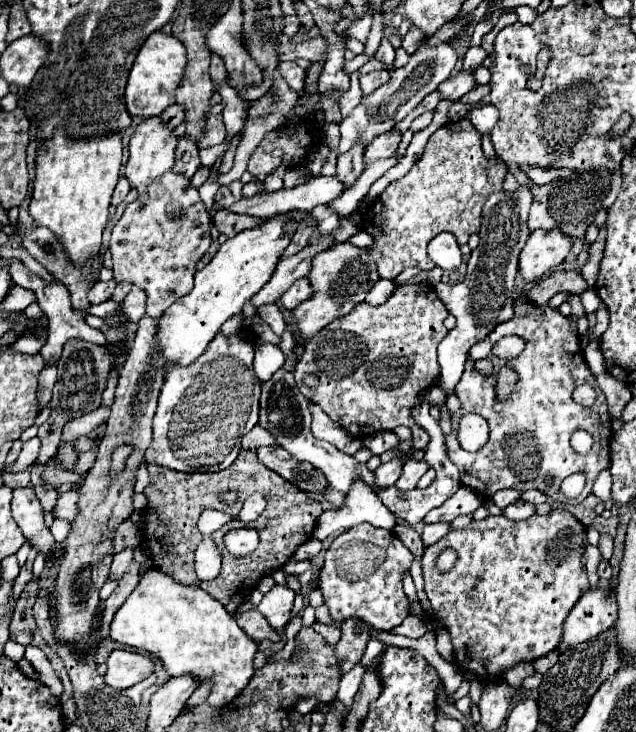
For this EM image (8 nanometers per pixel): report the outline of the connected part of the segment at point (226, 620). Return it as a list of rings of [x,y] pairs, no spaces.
[[[154,564],[148,566],[148,570],[142,574],[140,584],[136,590],[128,596],[128,600],[120,606],[120,610],[114,614],[110,636],[120,642],[134,648],[142,648],[146,652],[154,652],[170,676],[176,674],[196,674],[200,682],[214,680],[212,694],[208,696],[210,706],[226,706],[232,702],[250,682],[252,678],[252,660],[258,652],[258,642],[252,640],[236,622],[234,616],[226,612],[226,608],[212,598],[208,592],[204,592],[200,586],[186,586],[164,574]]]

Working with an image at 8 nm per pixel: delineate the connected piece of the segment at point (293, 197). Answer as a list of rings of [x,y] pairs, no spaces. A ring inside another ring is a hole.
[[[318,176],[294,188],[280,188],[272,194],[256,194],[252,198],[242,198],[226,210],[254,218],[270,218],[274,214],[284,214],[290,210],[310,212],[314,206],[328,204],[334,198],[342,196],[344,190],[346,186],[336,176]]]

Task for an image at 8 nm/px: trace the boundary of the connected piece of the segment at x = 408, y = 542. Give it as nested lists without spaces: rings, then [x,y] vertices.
[[[398,524],[398,526],[394,528],[394,532],[396,532],[396,536],[404,542],[404,546],[406,546],[416,558],[420,558],[420,556],[424,554],[424,544],[422,544],[422,538],[420,538],[420,534],[418,534],[416,530],[412,530],[410,526]]]

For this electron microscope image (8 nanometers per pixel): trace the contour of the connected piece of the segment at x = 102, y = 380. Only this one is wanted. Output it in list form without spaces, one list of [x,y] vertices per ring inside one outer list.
[[[70,338],[64,344],[64,358],[60,358],[58,362],[58,384],[54,386],[52,400],[50,400],[52,414],[38,430],[38,438],[42,442],[40,454],[38,454],[40,462],[48,462],[56,454],[58,442],[60,442],[60,430],[64,428],[66,422],[74,418],[82,418],[84,414],[100,406],[102,392],[108,380],[108,370],[110,370],[110,356],[106,356],[106,350],[102,346],[84,342],[80,338]]]

